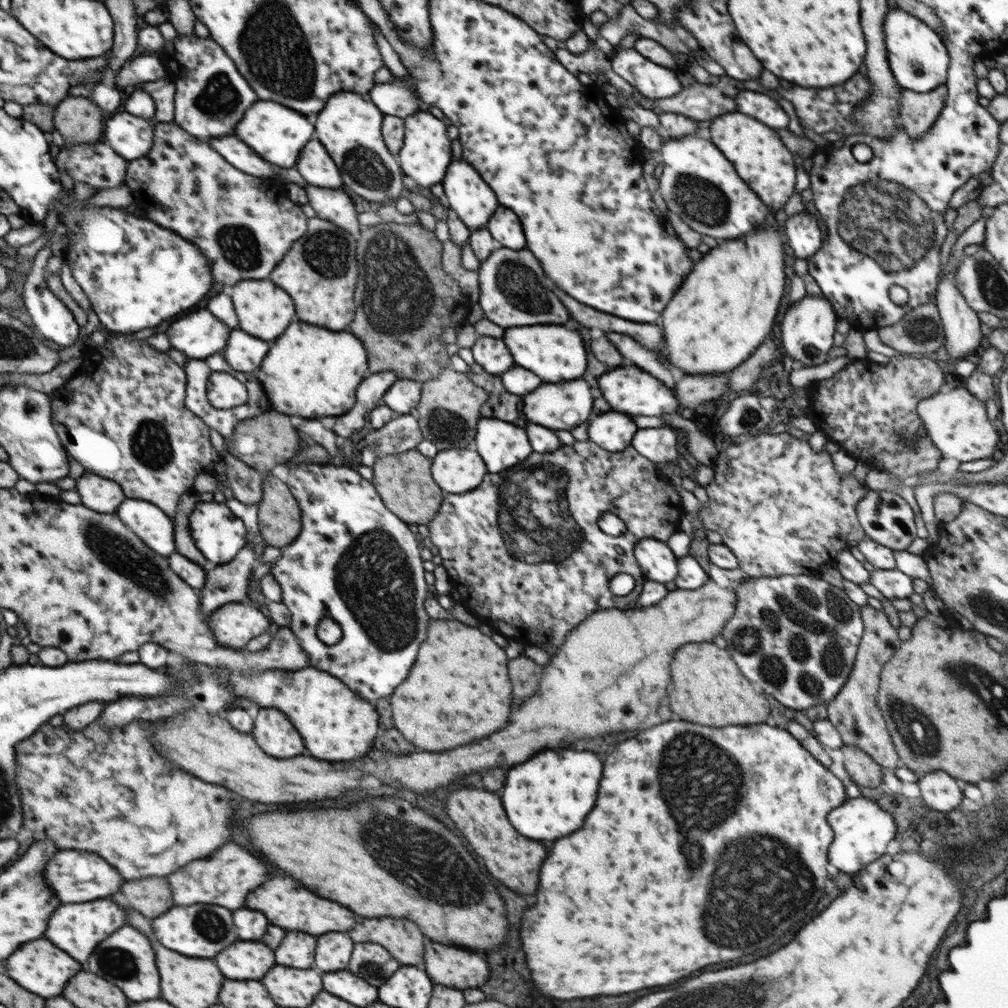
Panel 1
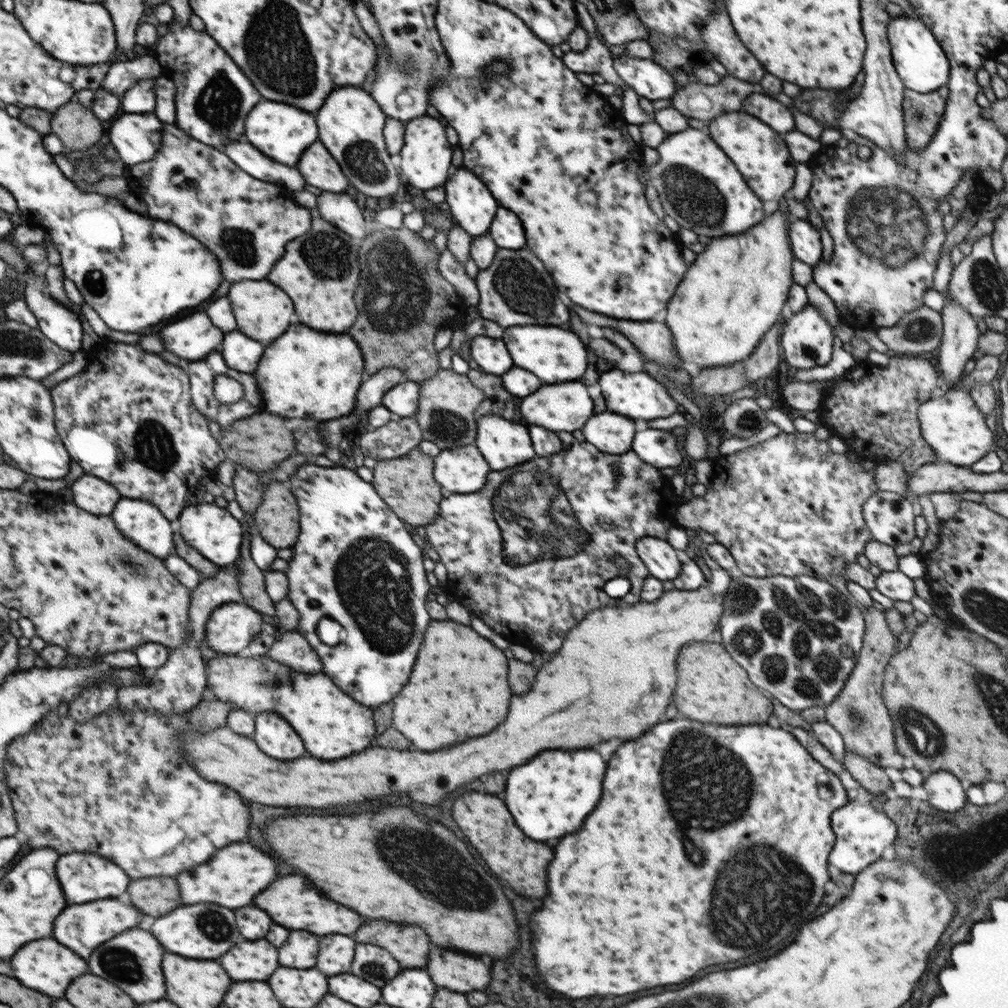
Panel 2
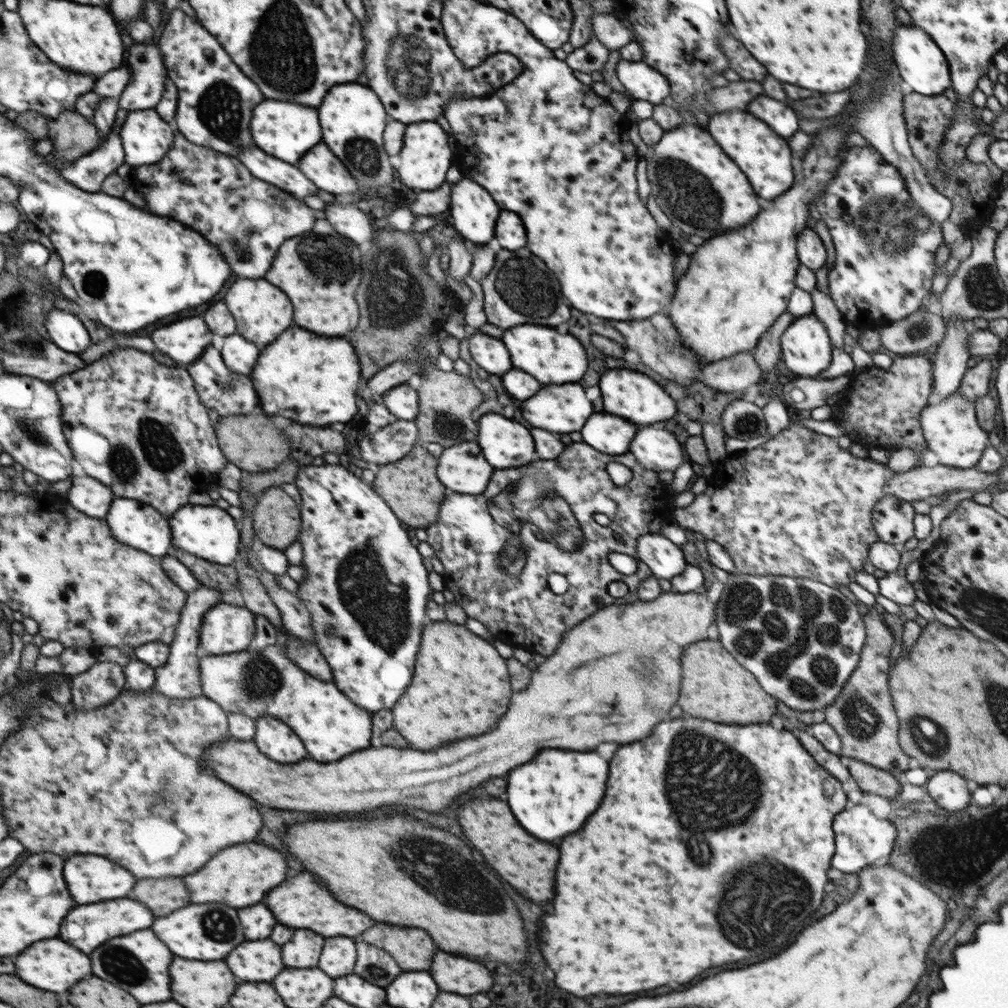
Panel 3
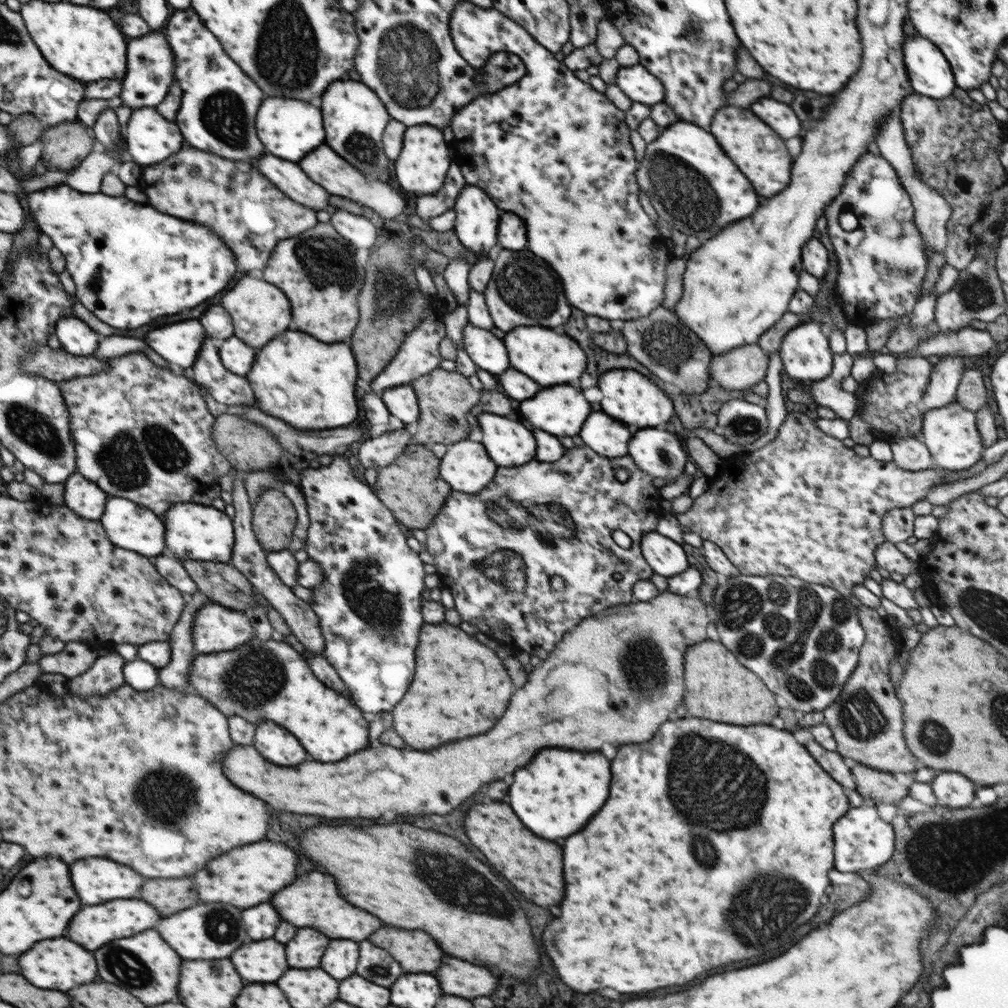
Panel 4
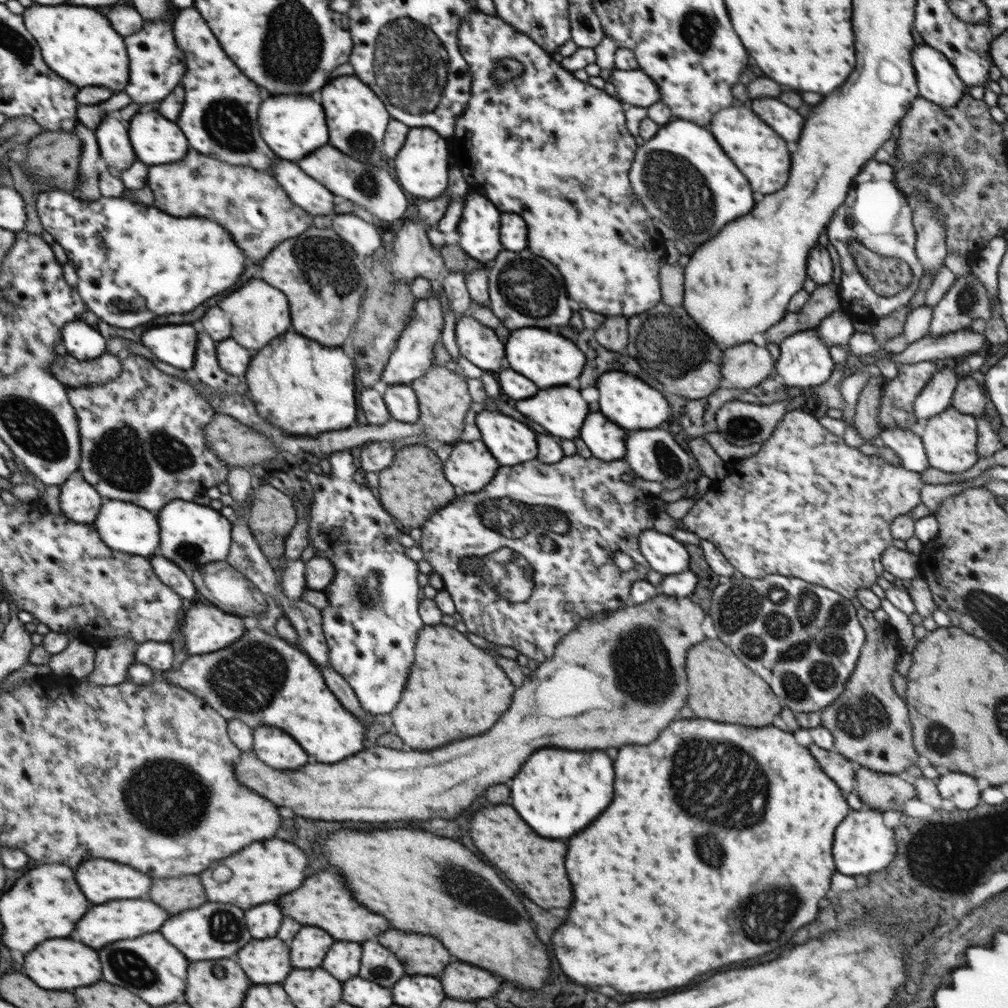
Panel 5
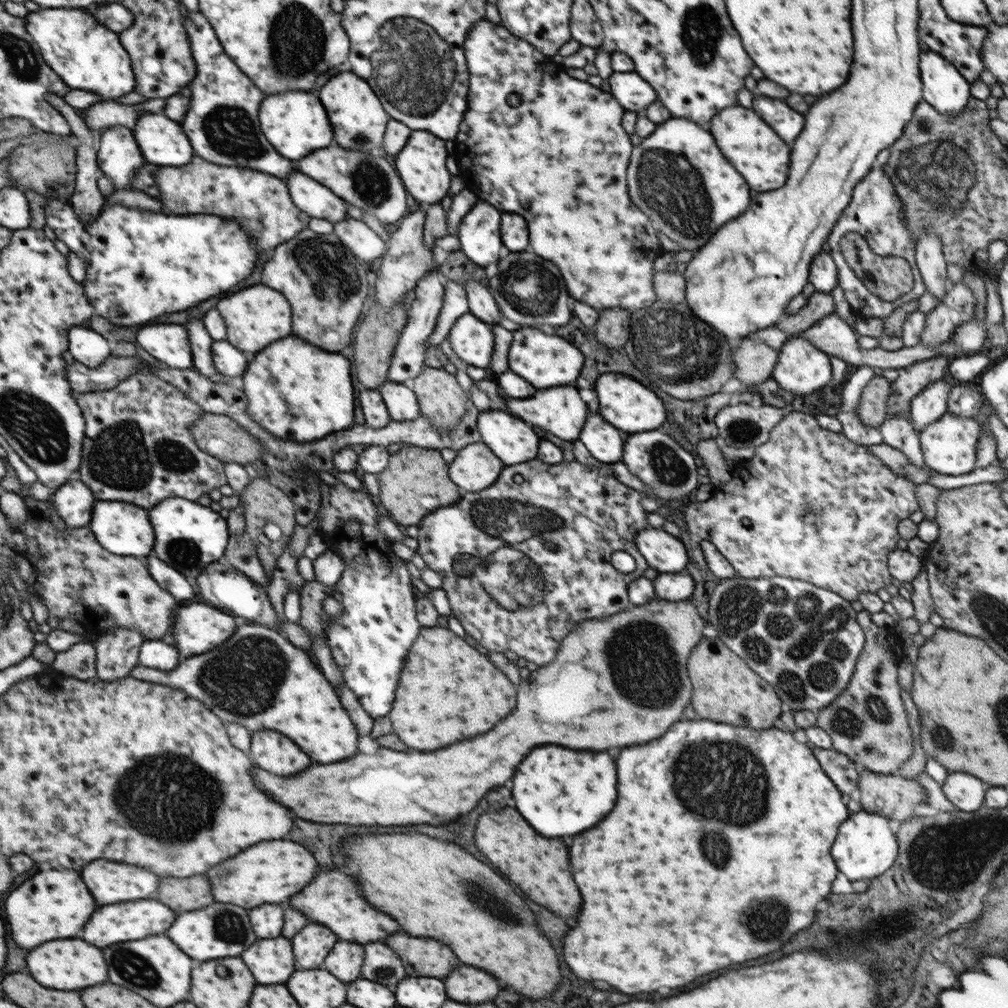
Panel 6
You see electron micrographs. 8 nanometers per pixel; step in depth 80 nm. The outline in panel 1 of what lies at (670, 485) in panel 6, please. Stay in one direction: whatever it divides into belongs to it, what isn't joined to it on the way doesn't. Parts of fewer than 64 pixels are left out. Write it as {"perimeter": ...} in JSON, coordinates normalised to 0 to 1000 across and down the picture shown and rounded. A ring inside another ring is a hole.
{"perimeter":[[[669,424],[641,425],[631,428],[626,441],[647,459],[666,460],[674,453],[671,438],[673,433]]]}

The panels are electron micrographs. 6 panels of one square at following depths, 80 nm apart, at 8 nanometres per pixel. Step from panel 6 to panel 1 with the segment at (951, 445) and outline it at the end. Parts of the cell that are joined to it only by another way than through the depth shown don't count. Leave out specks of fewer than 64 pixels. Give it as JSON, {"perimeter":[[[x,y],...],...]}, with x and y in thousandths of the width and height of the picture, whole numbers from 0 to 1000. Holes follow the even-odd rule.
{"perimeter":[[[956,382],[940,390],[929,390],[910,401],[910,410],[915,415],[917,428],[934,446],[937,454],[947,454],[952,458],[974,456],[984,453],[990,440],[990,428],[980,416],[978,402]]]}

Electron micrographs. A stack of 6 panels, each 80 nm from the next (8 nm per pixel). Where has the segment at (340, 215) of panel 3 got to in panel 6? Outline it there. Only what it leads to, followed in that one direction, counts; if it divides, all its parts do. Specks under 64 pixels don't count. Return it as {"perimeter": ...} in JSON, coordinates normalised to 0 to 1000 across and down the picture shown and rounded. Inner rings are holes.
{"perimeter":[[[346,215],[330,221],[330,228],[331,232],[337,236],[337,240],[345,244],[353,256],[359,256],[365,261],[372,259],[373,256],[381,255],[384,249],[385,242],[361,219]]]}

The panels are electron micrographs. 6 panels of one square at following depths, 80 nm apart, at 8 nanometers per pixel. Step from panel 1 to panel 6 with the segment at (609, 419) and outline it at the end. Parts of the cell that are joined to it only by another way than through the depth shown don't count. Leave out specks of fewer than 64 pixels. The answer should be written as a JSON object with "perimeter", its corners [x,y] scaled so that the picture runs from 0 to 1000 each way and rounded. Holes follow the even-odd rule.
{"perimeter":[[[593,411],[581,417],[579,427],[575,429],[575,437],[594,458],[606,461],[617,454],[619,437],[615,435],[615,429],[601,421],[601,417],[597,417]]]}

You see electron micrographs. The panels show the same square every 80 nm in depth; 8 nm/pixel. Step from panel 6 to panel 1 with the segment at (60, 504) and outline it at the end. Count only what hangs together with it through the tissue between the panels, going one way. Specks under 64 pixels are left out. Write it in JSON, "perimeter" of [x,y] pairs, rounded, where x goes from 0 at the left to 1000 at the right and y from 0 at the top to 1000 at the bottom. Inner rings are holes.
{"perimeter":[[[85,466],[75,475],[74,486],[79,490],[81,501],[103,510],[114,509],[125,496],[120,481]]]}

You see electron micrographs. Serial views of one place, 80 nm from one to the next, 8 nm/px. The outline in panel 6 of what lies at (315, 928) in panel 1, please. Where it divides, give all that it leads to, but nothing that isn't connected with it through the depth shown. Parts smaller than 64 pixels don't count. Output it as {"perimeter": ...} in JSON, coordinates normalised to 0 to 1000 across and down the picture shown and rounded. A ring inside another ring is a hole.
{"perimeter":[[[339,865],[315,867],[312,871],[312,875],[306,877],[306,881],[296,885],[288,893],[288,897],[294,903],[298,903],[306,913],[323,917],[329,925],[333,925],[335,931],[347,933],[347,935],[357,935],[360,938],[375,935],[375,933],[383,933],[385,929],[389,929],[391,925],[397,923],[397,917],[391,911],[375,905],[373,901],[369,901],[363,895],[363,891],[359,889],[359,883],[357,883],[357,873],[353,869],[345,869]]]}

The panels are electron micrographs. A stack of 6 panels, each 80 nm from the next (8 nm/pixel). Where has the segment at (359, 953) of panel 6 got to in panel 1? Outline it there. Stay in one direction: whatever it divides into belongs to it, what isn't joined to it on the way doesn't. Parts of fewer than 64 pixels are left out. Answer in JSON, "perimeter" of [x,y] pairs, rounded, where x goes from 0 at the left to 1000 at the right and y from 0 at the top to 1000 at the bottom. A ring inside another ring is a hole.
{"perimeter":[[[327,925],[317,929],[313,937],[315,937],[313,958],[319,964],[331,964],[331,962],[341,962],[345,958],[349,940],[353,936],[339,925]]]}

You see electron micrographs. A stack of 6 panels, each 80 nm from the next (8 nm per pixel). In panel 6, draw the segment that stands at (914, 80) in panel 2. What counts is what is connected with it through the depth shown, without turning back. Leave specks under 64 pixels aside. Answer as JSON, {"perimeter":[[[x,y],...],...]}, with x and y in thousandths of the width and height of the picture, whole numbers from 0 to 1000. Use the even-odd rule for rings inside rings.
{"perimeter":[[[923,50],[914,51],[912,66],[915,99],[935,113],[953,113],[961,102],[963,83],[956,79],[950,68]]]}

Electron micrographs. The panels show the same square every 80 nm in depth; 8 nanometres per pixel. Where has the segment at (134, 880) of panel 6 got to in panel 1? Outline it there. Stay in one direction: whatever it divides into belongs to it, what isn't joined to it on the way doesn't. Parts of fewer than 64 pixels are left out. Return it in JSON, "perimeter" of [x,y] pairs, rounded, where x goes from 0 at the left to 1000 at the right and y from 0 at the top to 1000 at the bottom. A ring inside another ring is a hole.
{"perimeter":[[[72,841],[59,843],[47,857],[46,873],[50,873],[50,879],[54,881],[54,885],[58,885],[58,891],[62,895],[89,895],[95,891],[105,891],[115,887],[123,875],[113,859],[109,859],[103,851],[92,845]]]}

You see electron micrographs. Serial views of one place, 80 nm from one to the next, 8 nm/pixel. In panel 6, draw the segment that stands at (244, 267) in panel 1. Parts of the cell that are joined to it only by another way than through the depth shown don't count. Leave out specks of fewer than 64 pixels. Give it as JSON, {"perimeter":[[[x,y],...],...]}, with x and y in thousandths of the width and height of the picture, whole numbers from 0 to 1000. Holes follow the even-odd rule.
{"perimeter":[[[194,152],[183,165],[158,167],[153,171],[153,178],[160,190],[157,198],[163,202],[163,210],[228,215],[261,249],[271,248],[296,234],[298,228],[306,226],[309,217],[291,201],[282,178],[247,167],[212,163]]]}

